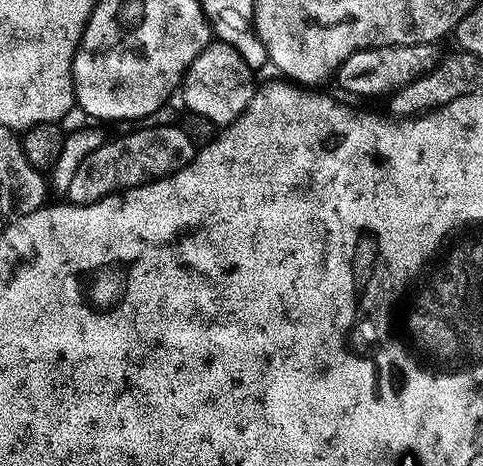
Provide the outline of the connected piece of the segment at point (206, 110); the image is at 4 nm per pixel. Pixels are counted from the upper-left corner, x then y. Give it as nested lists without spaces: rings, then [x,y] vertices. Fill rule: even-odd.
[[[211,41],[201,53],[192,61],[182,80],[180,99],[186,102],[186,111],[208,117],[219,128],[227,127],[236,122],[248,109],[256,90],[255,72],[248,65],[244,65],[244,57],[232,49],[232,45],[221,41]]]

